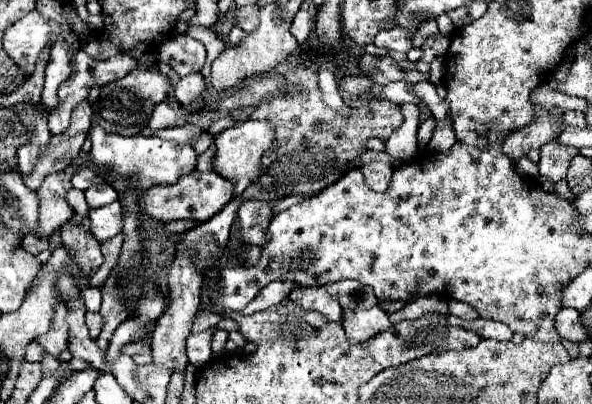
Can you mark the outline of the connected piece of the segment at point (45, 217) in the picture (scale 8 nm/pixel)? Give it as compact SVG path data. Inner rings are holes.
M67 167L65 173L53 173L45 177L41 183L37 197L39 197L39 223L37 229L33 229L35 237L49 237L55 231L61 229L63 223L67 223L73 215L73 209L65 201L65 191L71 189L71 175L73 167Z

